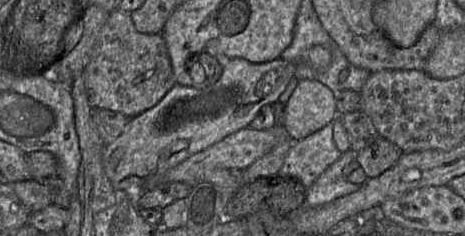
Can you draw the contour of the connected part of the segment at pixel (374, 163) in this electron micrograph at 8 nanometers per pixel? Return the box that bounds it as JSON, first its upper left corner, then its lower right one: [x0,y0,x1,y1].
[356,136,403,179]

